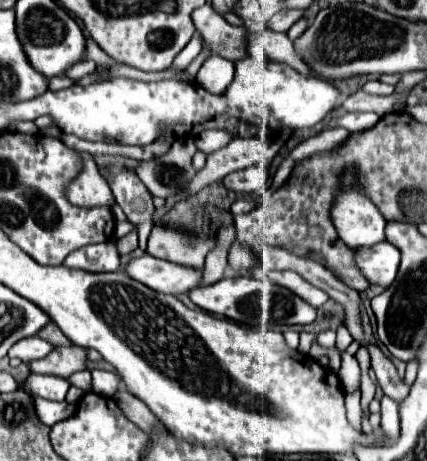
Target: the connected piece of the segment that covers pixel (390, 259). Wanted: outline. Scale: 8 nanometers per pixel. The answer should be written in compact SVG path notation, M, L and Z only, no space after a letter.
M380 242L370 248L356 248L356 264L370 284L390 286L398 272L400 252L390 242Z

